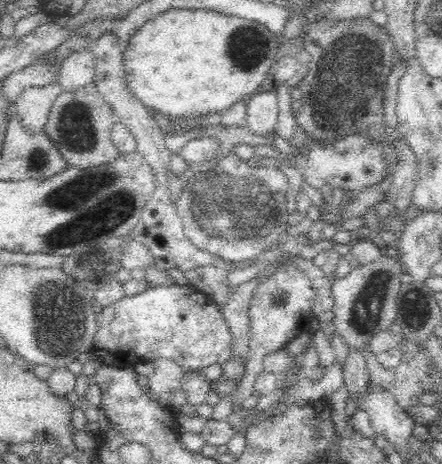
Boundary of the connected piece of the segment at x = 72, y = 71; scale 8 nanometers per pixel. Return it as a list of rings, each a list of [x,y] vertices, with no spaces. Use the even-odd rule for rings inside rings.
[[[92,49],[74,51],[64,59],[60,73],[60,83],[64,93],[82,87],[88,81],[94,81],[94,77],[96,77],[96,57]]]

